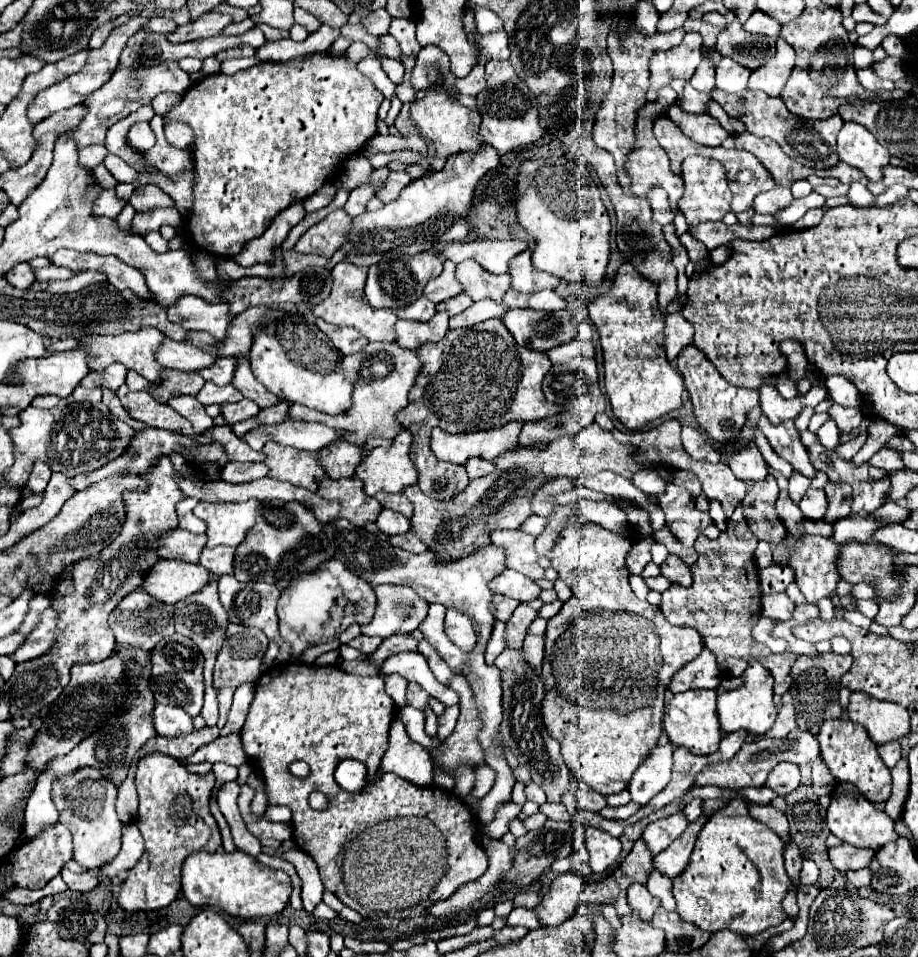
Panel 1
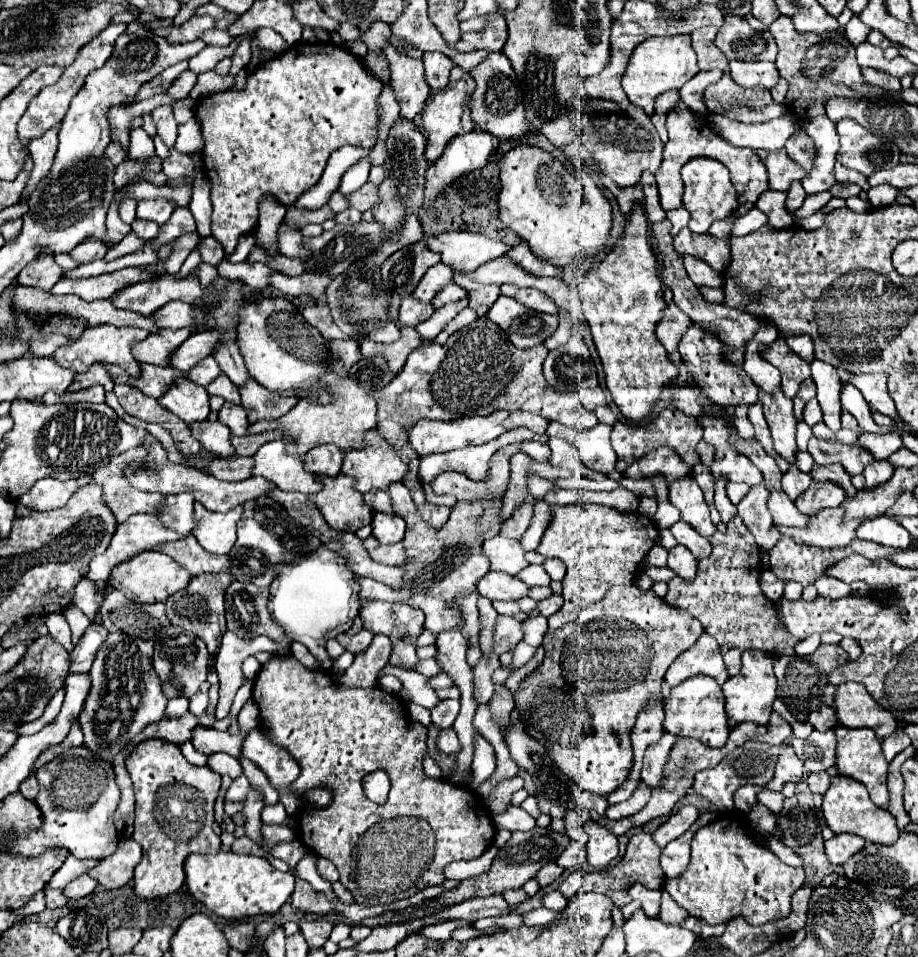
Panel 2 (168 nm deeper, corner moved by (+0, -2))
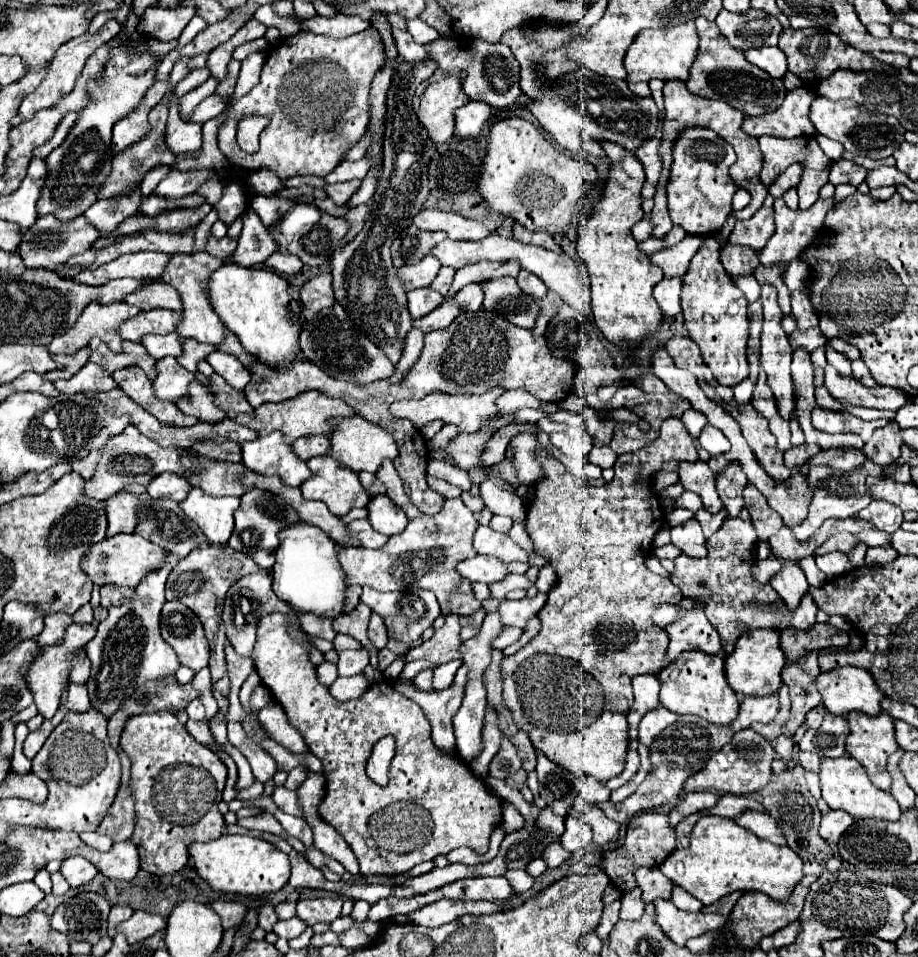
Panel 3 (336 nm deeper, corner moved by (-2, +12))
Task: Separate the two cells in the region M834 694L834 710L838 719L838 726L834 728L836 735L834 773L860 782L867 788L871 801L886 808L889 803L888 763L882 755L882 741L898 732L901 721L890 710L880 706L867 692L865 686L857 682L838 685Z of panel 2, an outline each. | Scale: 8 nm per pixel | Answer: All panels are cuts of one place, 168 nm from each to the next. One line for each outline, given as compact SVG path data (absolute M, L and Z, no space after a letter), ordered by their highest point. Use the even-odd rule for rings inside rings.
M845 682L838 685L834 694L834 710L841 725L853 729L870 728L881 741L900 729L901 721L880 706L865 686Z
M838 723L834 728L836 735L836 754L834 759L834 773L839 776L853 778L865 788L871 801L875 805L886 808L889 803L889 791L887 785L888 763L882 755L882 741L877 738L870 728L853 729Z

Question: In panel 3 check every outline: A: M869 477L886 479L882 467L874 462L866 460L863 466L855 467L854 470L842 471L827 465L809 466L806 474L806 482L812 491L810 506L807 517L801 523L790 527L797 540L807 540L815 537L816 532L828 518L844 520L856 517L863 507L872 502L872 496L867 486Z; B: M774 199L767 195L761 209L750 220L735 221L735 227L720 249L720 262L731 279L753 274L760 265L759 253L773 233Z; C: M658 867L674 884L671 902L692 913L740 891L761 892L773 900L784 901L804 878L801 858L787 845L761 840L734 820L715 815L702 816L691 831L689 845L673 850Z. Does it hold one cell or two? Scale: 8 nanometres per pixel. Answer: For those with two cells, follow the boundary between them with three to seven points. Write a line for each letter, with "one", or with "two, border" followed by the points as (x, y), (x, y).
A: one
B: two, border (727, 242), (750, 246), (757, 251)
C: two, border (674, 885), (680, 885), (703, 904)

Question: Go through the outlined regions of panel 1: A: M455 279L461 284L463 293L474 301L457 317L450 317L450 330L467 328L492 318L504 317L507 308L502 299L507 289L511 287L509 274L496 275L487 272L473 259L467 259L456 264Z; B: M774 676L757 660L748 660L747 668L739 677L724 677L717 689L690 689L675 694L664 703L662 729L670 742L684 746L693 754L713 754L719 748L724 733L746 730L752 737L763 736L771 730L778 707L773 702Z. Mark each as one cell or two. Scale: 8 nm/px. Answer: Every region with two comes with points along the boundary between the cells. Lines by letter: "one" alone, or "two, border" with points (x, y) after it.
A: two, border (474, 302), (481, 298), (490, 297), (501, 303)
B: two, border (716, 689), (716, 712), (720, 728), (724, 732)

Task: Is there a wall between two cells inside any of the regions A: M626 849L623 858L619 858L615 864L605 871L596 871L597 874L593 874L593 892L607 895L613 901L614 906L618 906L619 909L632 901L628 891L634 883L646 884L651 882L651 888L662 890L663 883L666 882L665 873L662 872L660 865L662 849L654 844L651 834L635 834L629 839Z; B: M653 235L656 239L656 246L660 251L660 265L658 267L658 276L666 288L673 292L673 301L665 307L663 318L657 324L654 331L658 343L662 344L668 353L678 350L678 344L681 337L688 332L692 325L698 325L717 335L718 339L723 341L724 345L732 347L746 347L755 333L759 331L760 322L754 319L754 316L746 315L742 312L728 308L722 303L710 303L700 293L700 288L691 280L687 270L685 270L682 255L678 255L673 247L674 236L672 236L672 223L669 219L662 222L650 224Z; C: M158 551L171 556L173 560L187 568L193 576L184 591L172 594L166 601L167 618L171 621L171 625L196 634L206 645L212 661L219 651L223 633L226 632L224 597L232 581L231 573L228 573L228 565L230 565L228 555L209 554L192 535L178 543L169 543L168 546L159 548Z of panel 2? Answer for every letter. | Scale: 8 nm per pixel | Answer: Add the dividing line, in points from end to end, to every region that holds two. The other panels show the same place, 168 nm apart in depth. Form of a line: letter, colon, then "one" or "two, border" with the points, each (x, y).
A: one
B: two, border (672, 302), (684, 313), (694, 324)
C: two, border (227, 572), (205, 572), (193, 576)

